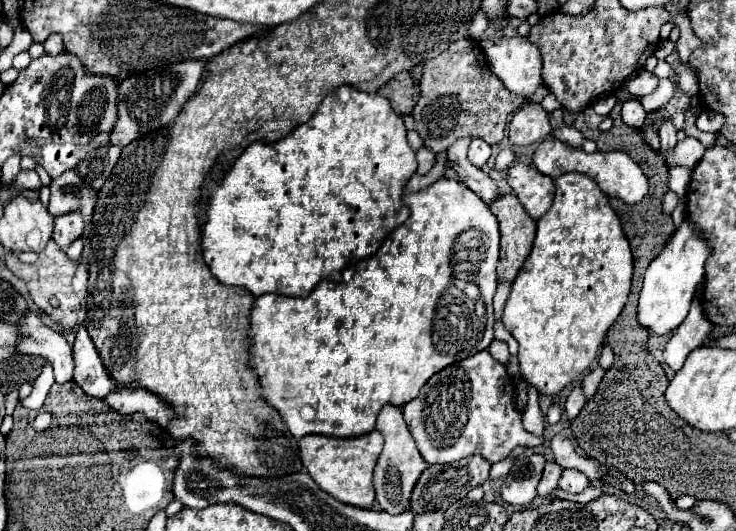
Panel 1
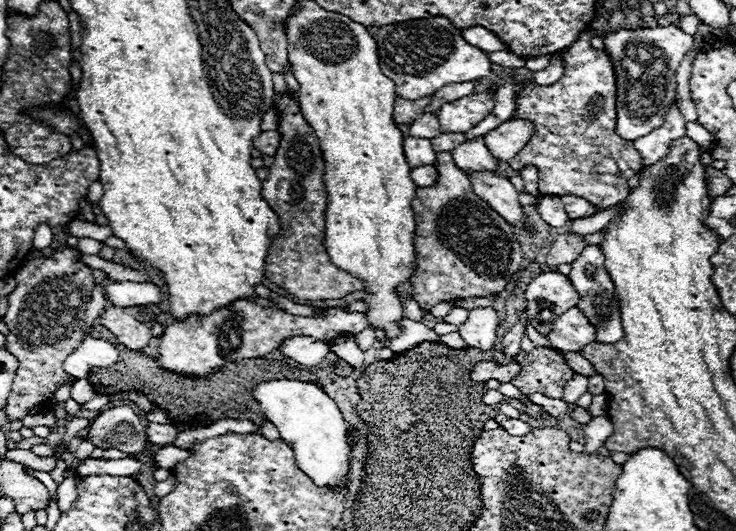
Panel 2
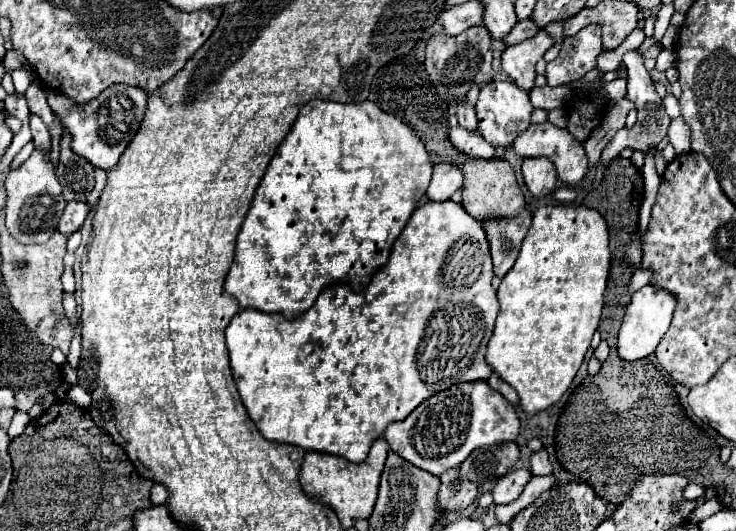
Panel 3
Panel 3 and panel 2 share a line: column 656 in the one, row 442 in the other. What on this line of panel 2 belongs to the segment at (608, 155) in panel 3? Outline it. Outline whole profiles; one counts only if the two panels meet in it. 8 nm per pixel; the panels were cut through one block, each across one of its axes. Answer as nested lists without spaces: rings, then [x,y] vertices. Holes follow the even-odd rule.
[[[126,404],[102,412],[90,426],[90,438],[98,448],[118,448],[122,452],[140,452],[146,444],[146,428]]]

